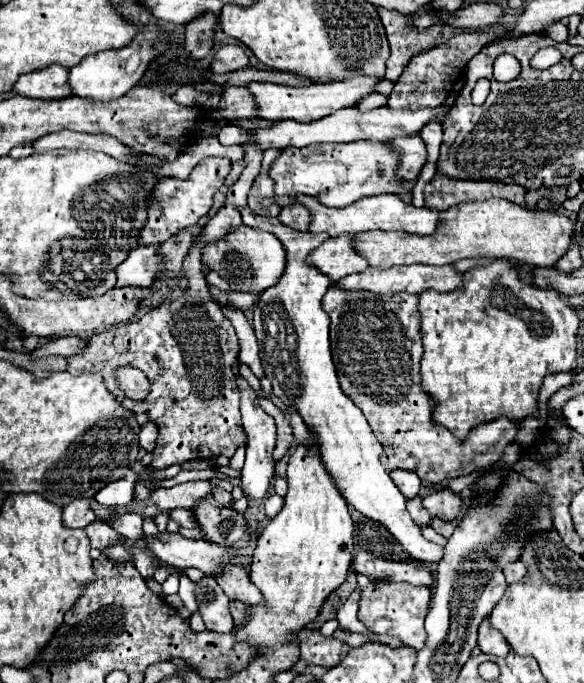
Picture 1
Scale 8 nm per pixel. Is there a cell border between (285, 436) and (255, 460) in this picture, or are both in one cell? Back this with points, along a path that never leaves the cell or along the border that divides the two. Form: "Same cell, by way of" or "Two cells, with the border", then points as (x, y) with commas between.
Two cells, with the border (257, 396), (263, 411), (271, 415), (276, 423), (277, 440), (273, 455), (275, 461), (277, 461)

